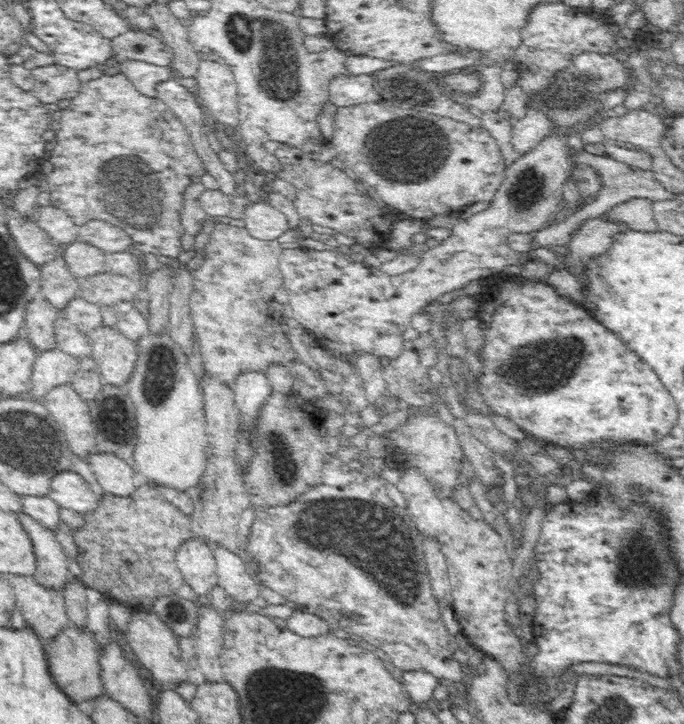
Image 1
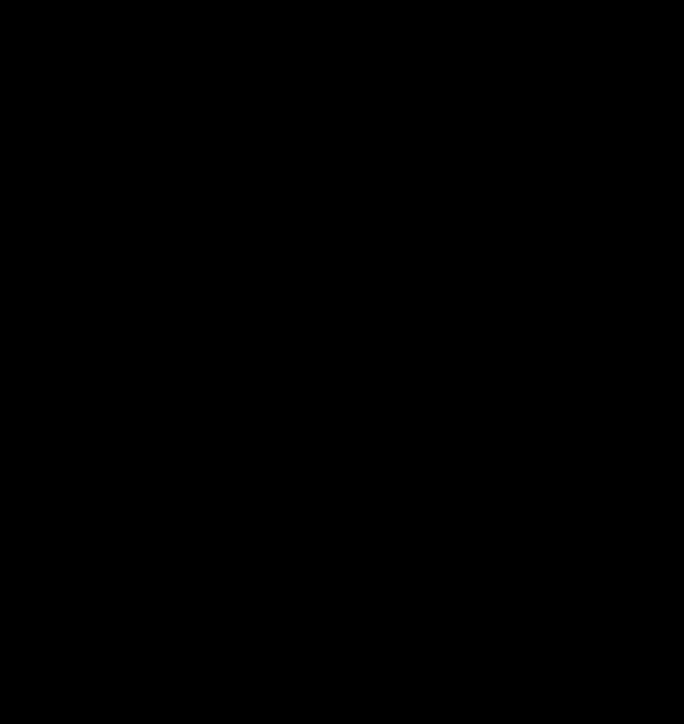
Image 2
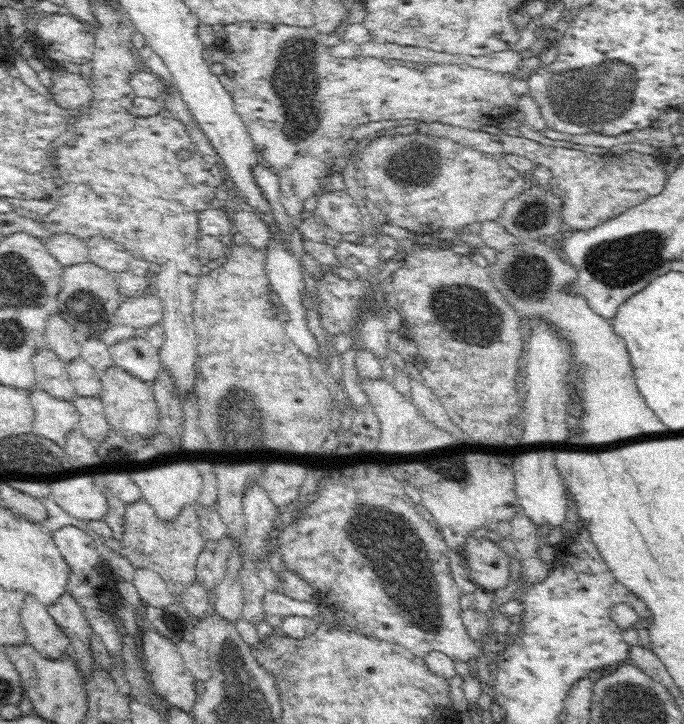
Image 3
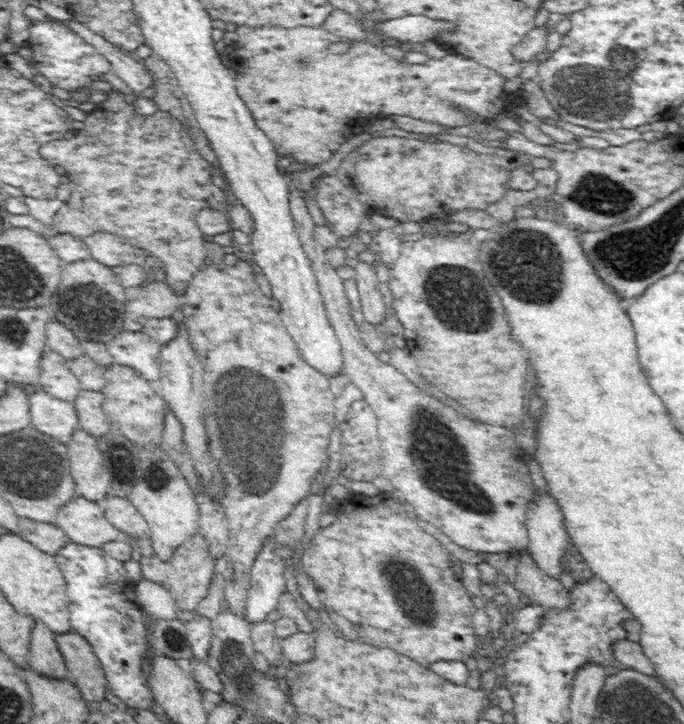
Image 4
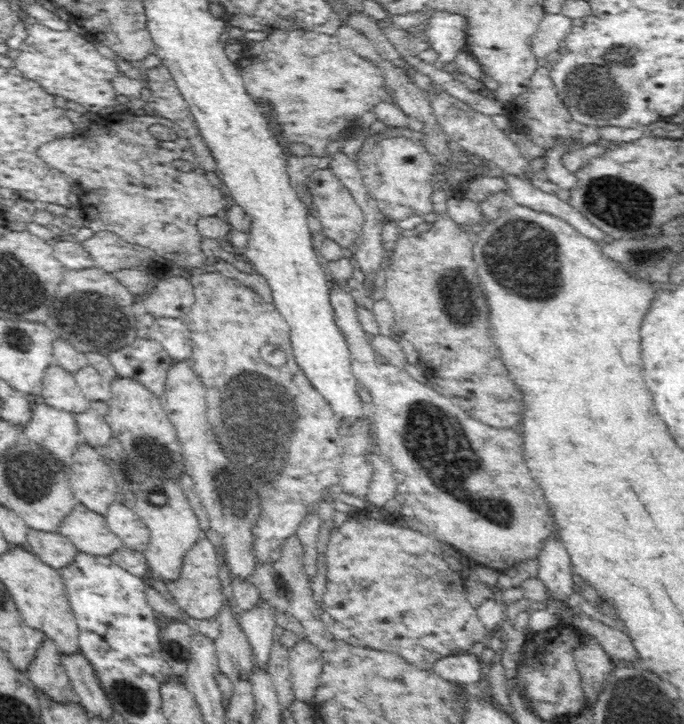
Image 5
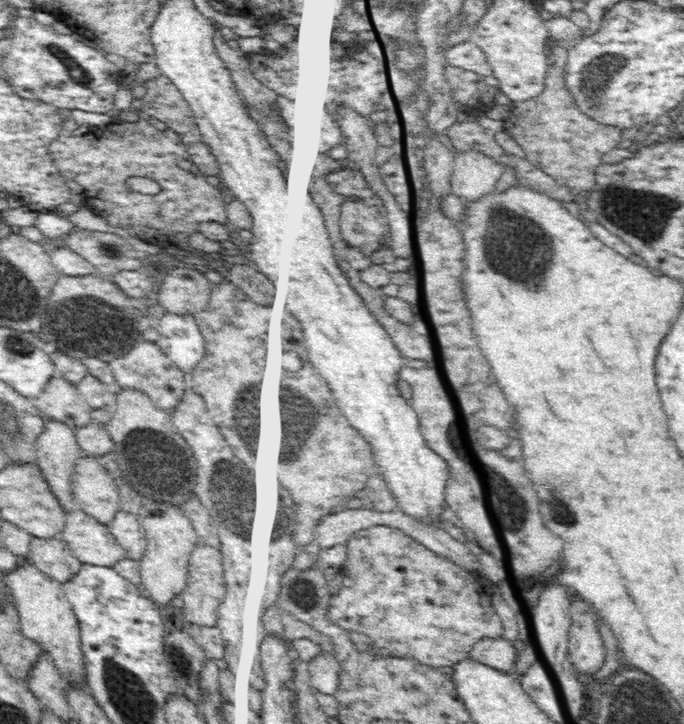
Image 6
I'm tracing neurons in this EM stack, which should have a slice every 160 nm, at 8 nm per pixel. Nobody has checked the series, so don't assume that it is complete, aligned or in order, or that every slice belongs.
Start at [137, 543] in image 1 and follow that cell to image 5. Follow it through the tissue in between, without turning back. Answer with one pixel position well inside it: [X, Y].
[198, 593]

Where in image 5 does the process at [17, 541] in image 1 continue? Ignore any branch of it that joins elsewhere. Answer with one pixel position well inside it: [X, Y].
[39, 590]

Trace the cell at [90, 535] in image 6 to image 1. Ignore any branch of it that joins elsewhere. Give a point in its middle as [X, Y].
[68, 489]

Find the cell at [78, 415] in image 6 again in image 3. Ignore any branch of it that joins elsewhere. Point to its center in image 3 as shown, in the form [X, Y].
[52, 373]

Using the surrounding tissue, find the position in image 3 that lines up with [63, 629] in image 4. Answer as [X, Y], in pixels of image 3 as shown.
[62, 621]

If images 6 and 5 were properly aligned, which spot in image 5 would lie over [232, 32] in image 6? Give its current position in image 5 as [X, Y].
[241, 35]

